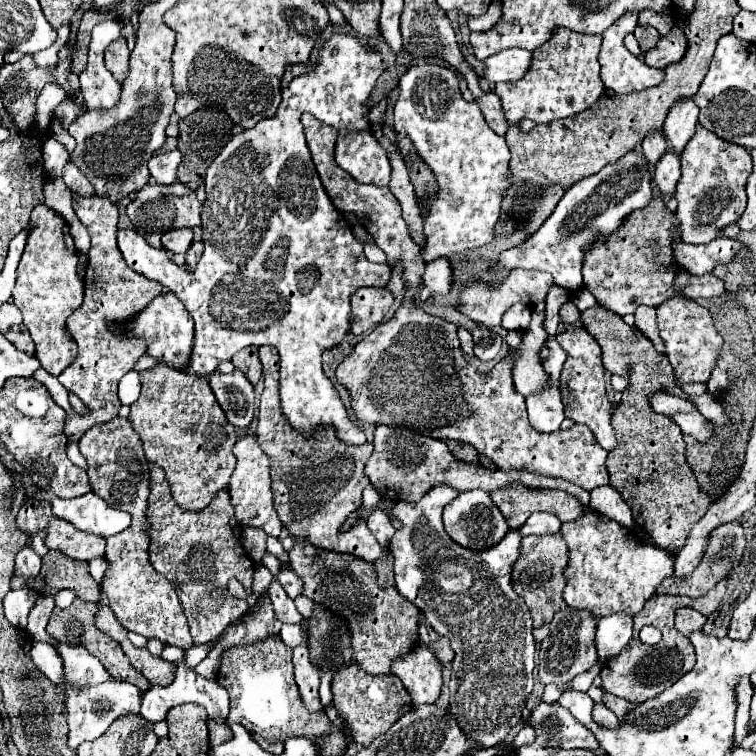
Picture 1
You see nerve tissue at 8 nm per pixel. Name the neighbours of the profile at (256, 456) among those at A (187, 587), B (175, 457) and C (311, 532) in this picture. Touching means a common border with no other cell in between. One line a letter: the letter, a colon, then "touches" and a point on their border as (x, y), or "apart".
A: touches (233, 508)
B: touches (235, 463)
C: touches (270, 479)

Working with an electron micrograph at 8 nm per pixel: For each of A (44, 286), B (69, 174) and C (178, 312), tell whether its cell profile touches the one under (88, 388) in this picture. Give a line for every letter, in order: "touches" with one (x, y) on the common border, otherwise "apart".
A: touches (79, 305)
B: touches (83, 196)
C: touches (129, 319)

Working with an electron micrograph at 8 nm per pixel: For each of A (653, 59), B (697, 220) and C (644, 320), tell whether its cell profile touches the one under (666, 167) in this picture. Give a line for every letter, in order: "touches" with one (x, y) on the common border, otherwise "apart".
A: apart
B: touches (680, 175)
C: apart

